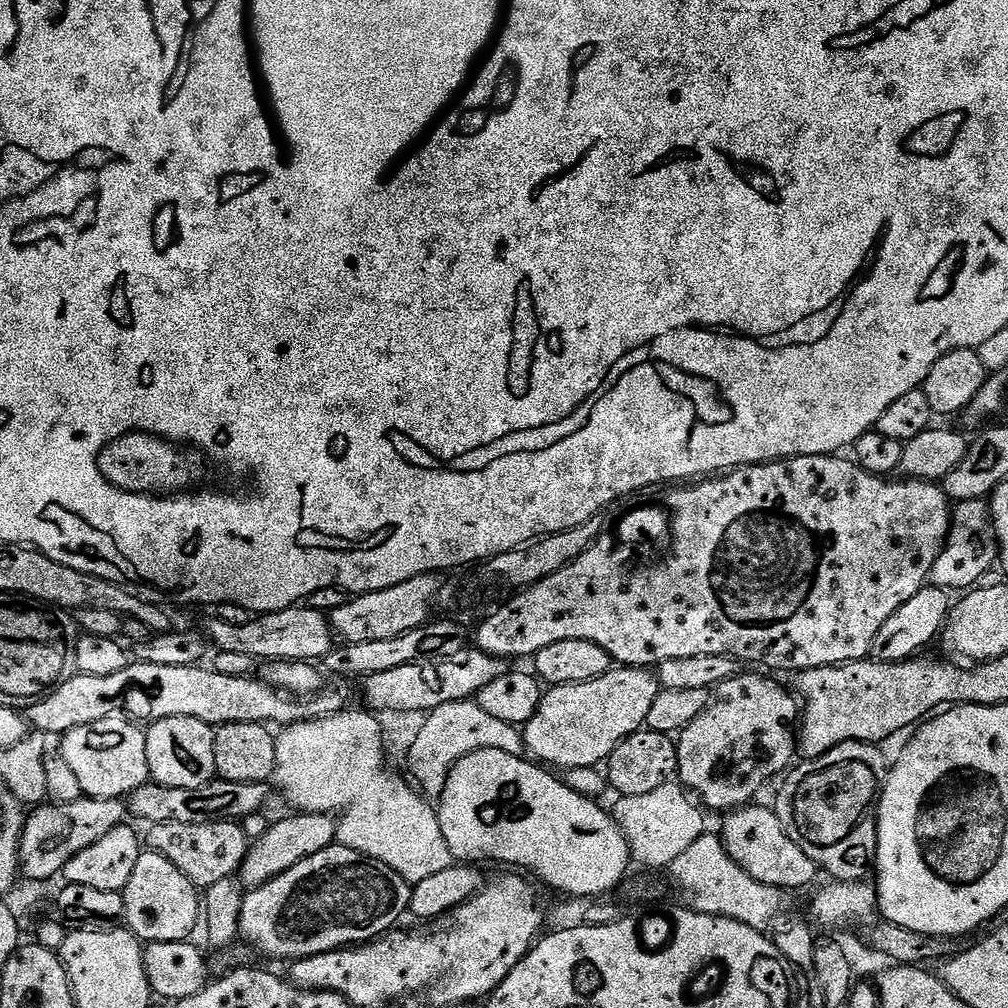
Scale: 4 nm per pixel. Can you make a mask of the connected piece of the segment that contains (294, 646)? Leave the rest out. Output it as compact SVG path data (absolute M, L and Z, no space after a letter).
M307 606L265 612L246 622L246 626L234 626L225 620L213 618L208 628L206 627L206 635L219 651L250 654L250 658L258 662L273 660L320 662L334 647L334 633L329 617L318 609Z

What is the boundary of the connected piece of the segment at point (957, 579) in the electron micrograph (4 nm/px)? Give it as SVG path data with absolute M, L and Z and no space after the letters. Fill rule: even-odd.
M984 500L959 501L952 510L952 525L944 540L944 549L932 567L931 583L945 590L971 590L977 587L982 574L995 569L997 564L998 545L989 505Z

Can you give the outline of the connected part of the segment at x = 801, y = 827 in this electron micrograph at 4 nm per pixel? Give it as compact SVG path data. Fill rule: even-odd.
M848 740L844 744L834 746L834 750L830 750L826 754L822 754L813 760L804 760L800 765L789 774L783 777L784 785L780 788L780 793L776 796L776 804L774 803L774 811L778 819L782 822L782 826L786 830L786 834L796 845L802 850L802 854L806 854L806 858L810 858L815 862L817 869L826 871L832 875L831 879L836 882L864 882L869 879L870 873L873 871L876 863L876 814L874 809L877 807L880 798L880 789L884 786L884 780L888 776L890 767L889 761L884 761L884 756L880 753L881 749L874 744L866 744L862 740Z

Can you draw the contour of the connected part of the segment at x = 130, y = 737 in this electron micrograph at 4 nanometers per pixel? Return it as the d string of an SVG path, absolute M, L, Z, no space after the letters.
M111 716L63 733L62 740L64 740L64 745L58 748L59 755L64 756L69 766L74 769L74 774L78 777L78 783L81 784L85 797L119 800L131 796L134 790L138 790L138 786L149 783L146 732L139 723L122 716Z

